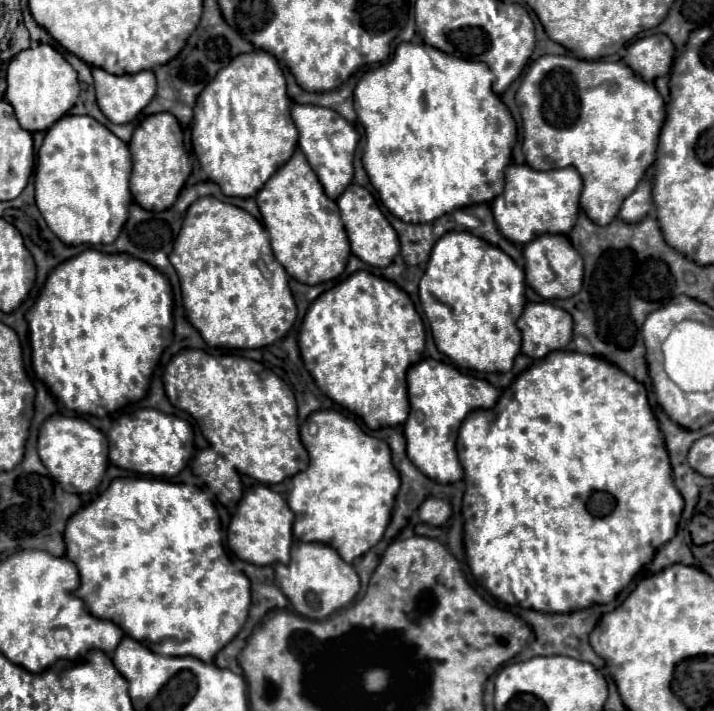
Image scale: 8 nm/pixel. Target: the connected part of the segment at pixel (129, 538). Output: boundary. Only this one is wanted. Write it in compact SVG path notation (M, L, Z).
M139 476L115 478L97 500L93 500L89 506L81 508L75 516L71 516L64 531L64 541L67 544L65 556L79 568L79 576L81 576L79 594L83 596L87 610L93 616L99 616L103 620L111 620L111 622L119 624L125 630L125 634L135 636L135 640L139 640L141 644L147 644L147 648L151 648L153 652L159 652L161 656L195 656L199 660L213 662L215 654L235 638L235 634L241 630L241 626L247 620L247 612L249 612L249 604L251 604L249 578L241 570L237 570L235 564L231 564L231 560L223 548L217 510L215 510L213 502L209 500L209 496L193 484L177 484L177 482L169 482L169 480L139 478Z

